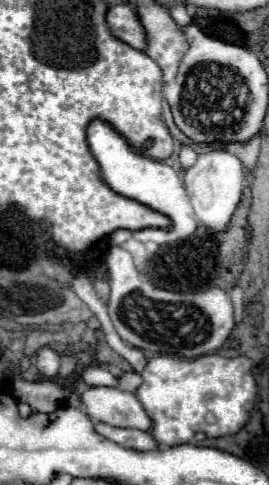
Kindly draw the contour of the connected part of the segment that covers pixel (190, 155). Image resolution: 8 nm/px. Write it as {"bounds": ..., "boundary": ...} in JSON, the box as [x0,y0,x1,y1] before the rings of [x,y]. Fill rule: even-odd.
{"bounds":[180,145,198,169],"boundary":[[[182,145],[182,149],[180,149],[180,163],[182,163],[182,167],[184,167],[184,169],[192,167],[194,161],[196,161],[196,155],[198,155],[198,153],[196,153],[190,145]]]}

